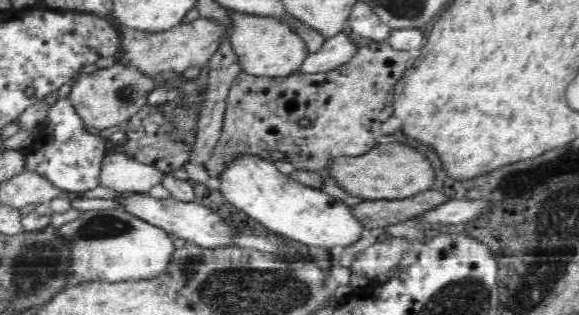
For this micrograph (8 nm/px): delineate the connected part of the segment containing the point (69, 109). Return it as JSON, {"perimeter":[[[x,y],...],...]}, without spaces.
{"perimeter":[[[73,76],[71,79],[59,88],[59,94],[56,102],[51,105],[45,119],[46,126],[50,130],[50,136],[42,138],[42,148],[34,143],[26,150],[28,170],[35,170],[43,174],[54,186],[67,191],[88,191],[100,186],[100,163],[107,152],[109,146],[108,140],[100,135],[88,132],[88,124],[76,112],[69,94],[73,87]]]}

